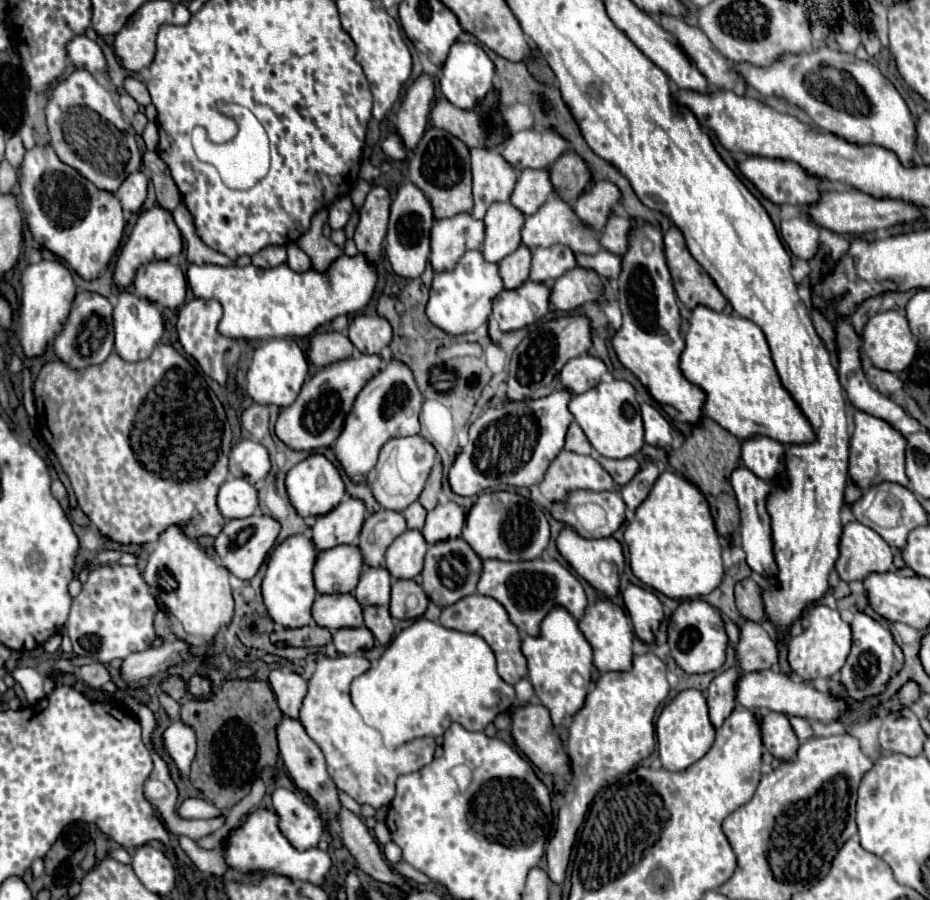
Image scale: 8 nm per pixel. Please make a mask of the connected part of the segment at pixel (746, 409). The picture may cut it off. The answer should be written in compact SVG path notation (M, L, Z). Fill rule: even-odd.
M705 305L691 311L679 369L687 381L703 389L703 411L737 439L767 435L783 445L811 443L813 429L791 395L783 389L763 331L739 315L717 313Z

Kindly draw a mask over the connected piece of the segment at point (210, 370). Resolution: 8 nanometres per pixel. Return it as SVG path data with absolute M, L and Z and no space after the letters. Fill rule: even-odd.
M191 299L179 311L177 333L179 333L179 341L181 341L183 349L185 349L185 353L191 355L209 377L213 377L217 383L225 385L227 369L239 361L241 351L245 351L245 341L227 339L227 337L221 337L217 333L217 323L219 323L221 315L223 315L223 309L221 309L221 305L217 301Z

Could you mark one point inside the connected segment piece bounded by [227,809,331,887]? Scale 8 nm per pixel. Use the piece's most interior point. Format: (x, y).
(259, 845)

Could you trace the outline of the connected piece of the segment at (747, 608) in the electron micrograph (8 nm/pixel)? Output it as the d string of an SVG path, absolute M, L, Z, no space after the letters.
M747 577L747 579L743 579L735 585L735 603L737 603L739 613L745 619L751 619L751 621L757 621L757 623L765 621L761 585L755 579Z

